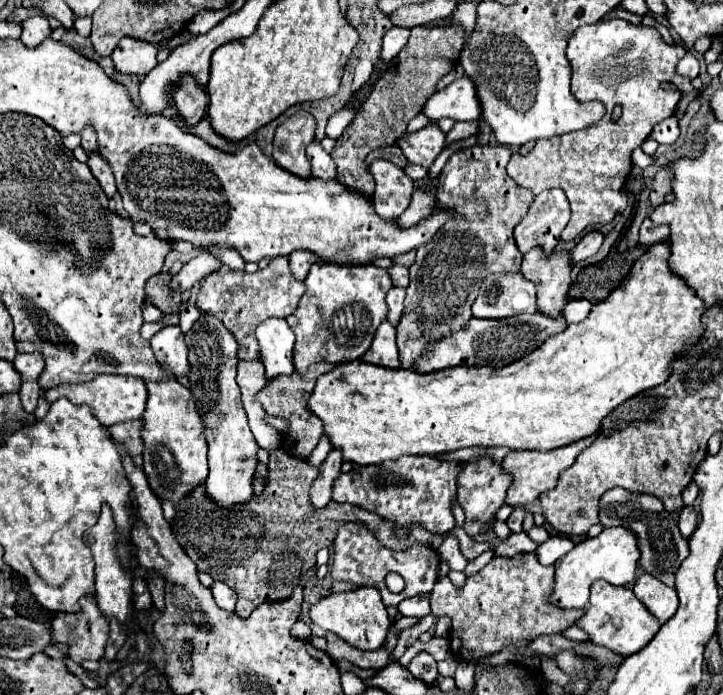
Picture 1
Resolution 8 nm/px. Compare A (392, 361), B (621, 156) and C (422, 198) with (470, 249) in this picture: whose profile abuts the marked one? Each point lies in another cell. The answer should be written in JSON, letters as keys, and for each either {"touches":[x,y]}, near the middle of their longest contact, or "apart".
{"A":{"touches":[398,348]},"B":{"touches":[514,180]},"C":{"touches":[434,199]}}

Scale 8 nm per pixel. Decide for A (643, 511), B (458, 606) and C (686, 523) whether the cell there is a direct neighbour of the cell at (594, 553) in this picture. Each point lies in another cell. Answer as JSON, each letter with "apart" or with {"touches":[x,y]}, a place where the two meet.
{"A":{"touches":[634,537]},"B":{"touches":[550,592]},"C":"apart"}

